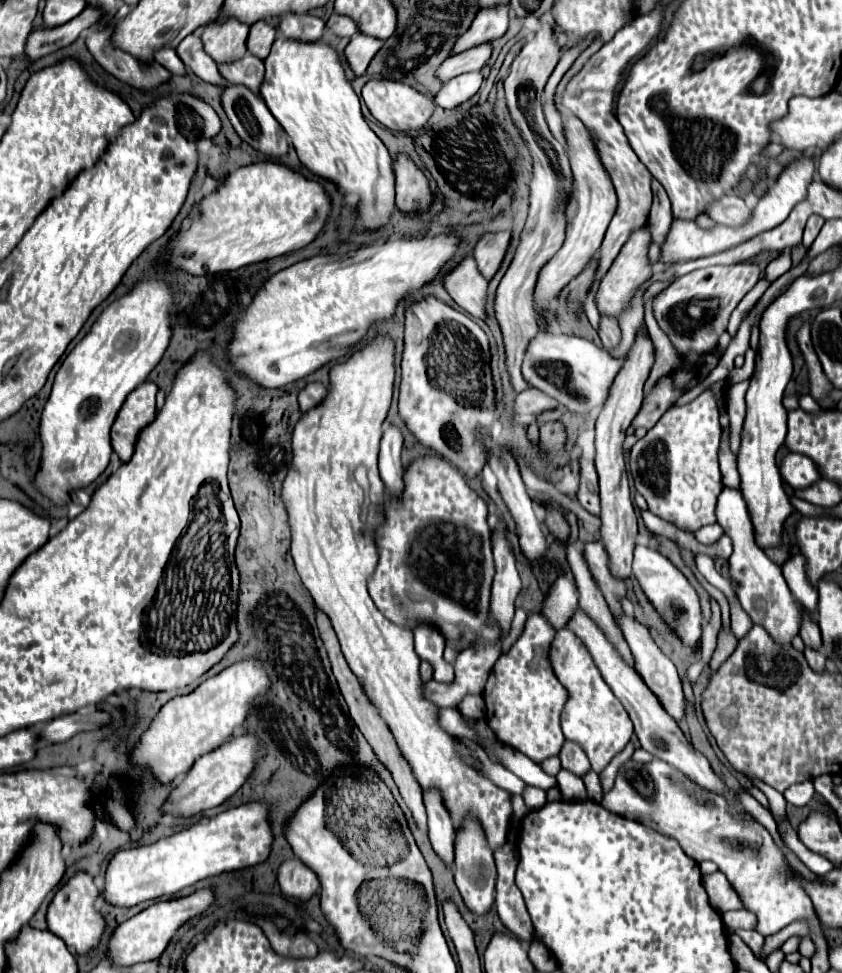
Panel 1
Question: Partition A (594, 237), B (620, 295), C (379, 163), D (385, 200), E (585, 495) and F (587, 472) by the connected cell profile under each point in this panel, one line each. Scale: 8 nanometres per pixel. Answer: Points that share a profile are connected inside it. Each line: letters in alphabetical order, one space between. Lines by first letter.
A
B
C D
E F

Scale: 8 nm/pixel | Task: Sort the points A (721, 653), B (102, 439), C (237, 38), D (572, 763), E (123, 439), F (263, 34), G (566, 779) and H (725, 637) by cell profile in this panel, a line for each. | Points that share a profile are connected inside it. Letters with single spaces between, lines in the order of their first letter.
A H
B
C
D
E
F
G

